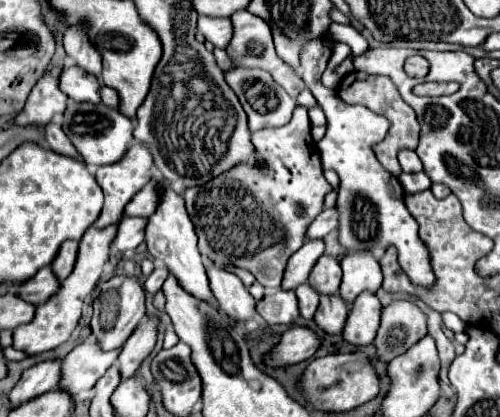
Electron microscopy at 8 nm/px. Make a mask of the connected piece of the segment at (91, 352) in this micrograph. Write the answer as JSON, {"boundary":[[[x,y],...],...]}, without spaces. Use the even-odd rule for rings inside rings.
{"boundary":[[[93,341],[77,345],[61,363],[59,389],[75,399],[81,391],[89,391],[111,363],[117,361],[119,349],[101,351]]]}

